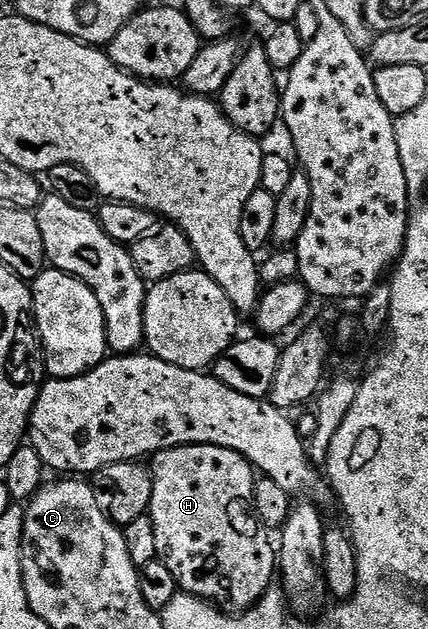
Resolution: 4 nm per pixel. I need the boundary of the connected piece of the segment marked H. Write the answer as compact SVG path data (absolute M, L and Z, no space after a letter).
M174 446L171 450L160 450L154 455L150 463L151 479L153 480L153 496L151 497L151 509L149 517L153 524L153 537L156 541L155 556L158 561L173 572L173 580L177 580L180 591L191 594L194 598L202 598L203 601L214 604L224 612L242 612L250 610L253 606L258 606L263 599L266 590L272 589L271 577L277 574L277 550L267 537L268 531L259 520L259 515L255 513L255 480L256 471L250 462L246 462L241 455L232 450L217 448L216 446Z

